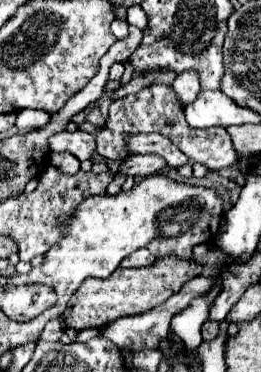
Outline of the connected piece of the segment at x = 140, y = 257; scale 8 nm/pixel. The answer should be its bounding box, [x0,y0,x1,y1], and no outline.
[122,248,156,268]

